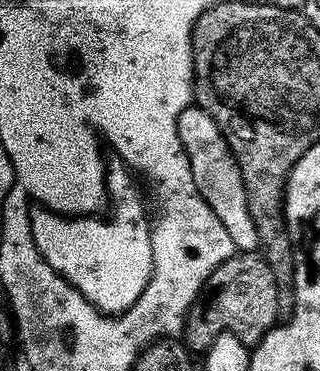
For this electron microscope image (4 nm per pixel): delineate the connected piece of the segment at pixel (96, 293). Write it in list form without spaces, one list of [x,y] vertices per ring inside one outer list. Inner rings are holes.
[[[111,155],[107,159],[106,191],[112,210],[110,218],[69,217],[56,210],[52,212],[38,207],[30,214],[33,241],[41,256],[80,290],[90,304],[105,314],[130,306],[149,276],[152,226],[131,177],[129,167],[119,156]]]

